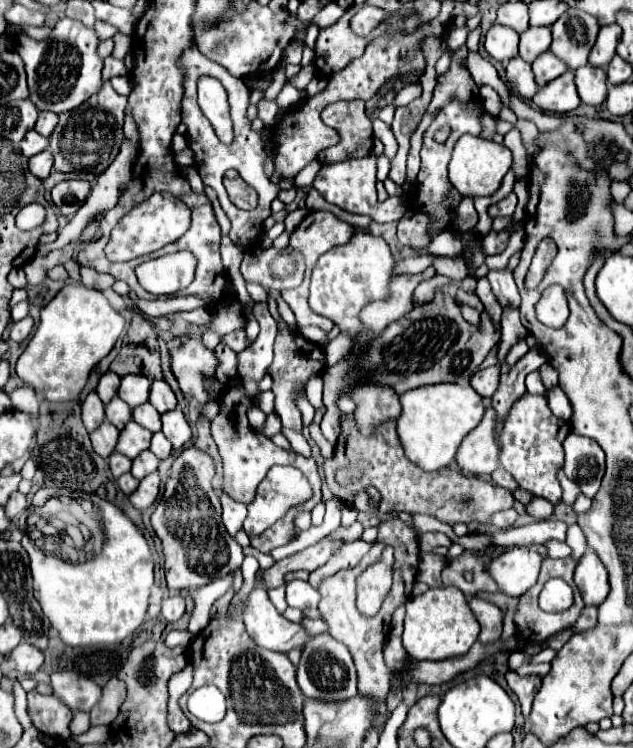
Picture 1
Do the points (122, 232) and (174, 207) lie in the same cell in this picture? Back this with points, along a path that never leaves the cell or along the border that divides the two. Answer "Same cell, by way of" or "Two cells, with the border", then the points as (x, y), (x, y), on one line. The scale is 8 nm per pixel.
Same cell, by way of (148, 222)

